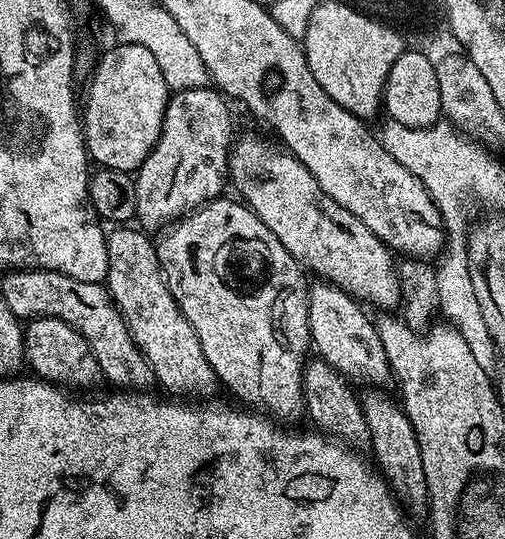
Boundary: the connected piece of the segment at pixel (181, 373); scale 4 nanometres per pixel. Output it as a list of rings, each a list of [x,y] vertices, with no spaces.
[[[117,225],[108,232],[105,244],[109,258],[109,296],[121,311],[135,345],[152,365],[156,382],[169,390],[166,392],[189,401],[212,400],[216,396],[213,394],[219,391],[217,374],[207,357],[203,357],[203,345],[199,345],[191,321],[183,317],[183,309],[179,309],[167,285],[154,240],[136,226]]]

